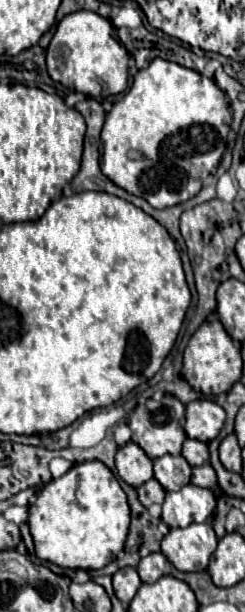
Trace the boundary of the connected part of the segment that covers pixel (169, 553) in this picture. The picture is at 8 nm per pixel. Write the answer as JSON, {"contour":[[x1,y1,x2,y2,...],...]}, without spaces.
{"contour":[[209,524,173,528,161,540,161,552,181,572,199,572,209,564,217,548,217,536]]}

